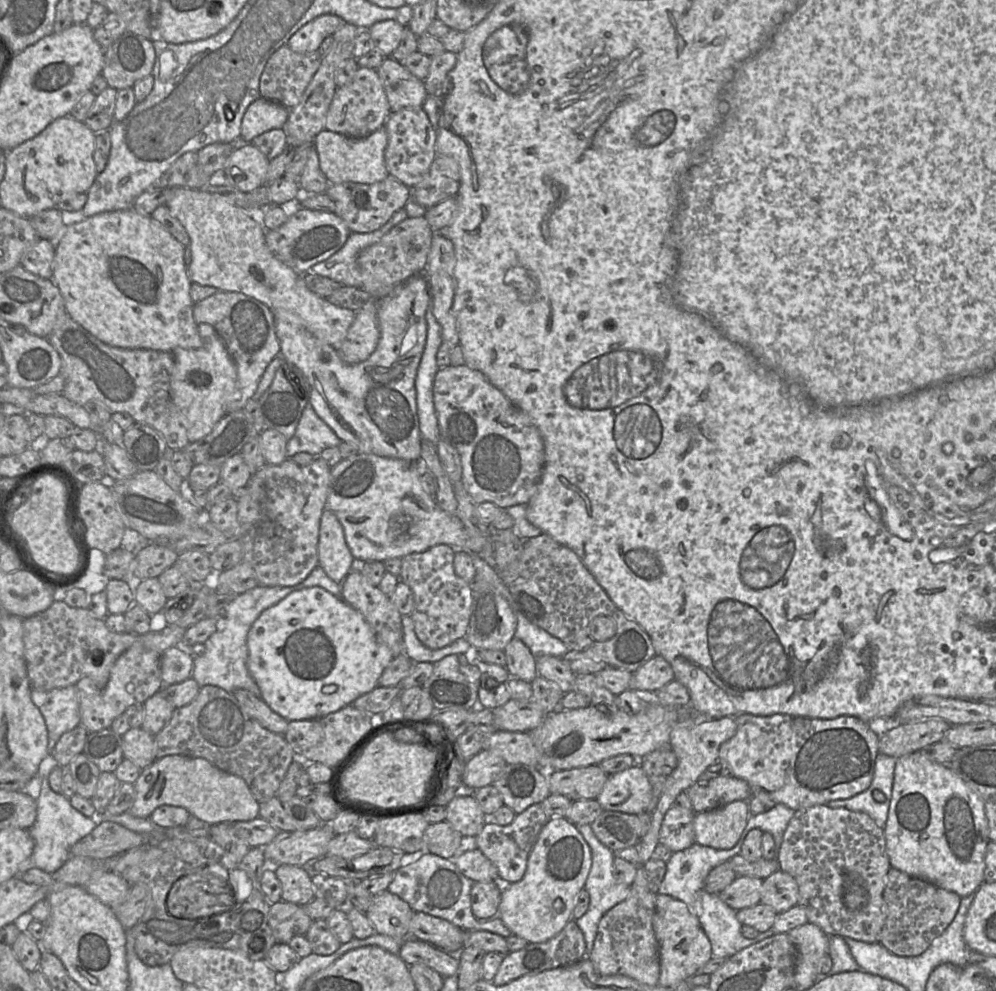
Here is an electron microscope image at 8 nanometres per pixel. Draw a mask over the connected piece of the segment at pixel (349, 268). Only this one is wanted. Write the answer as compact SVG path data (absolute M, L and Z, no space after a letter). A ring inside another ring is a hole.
M398 210L380 229L369 233L351 233L344 246L325 261L315 264L310 271L327 277L341 286L361 288L362 275L357 263L359 253L377 243L394 226L408 218L406 210Z

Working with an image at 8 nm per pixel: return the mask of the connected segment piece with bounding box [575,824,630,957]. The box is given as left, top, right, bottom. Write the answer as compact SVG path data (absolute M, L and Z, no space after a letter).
M588 824L576 826L578 831L583 835L585 841L588 843L591 849L592 858L591 869L584 885L584 889L590 896L589 908L582 917L575 920L584 934L586 942L585 957L588 957L593 949L600 919L609 909L624 901L629 896L630 886L617 881L613 876L613 862L615 854L598 840L591 826Z

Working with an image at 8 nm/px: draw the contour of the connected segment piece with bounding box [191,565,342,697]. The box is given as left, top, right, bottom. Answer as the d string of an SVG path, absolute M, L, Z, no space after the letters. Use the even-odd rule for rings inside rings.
M317 565L310 574L297 585L257 586L236 596L227 606L224 616L217 619L216 631L204 642L205 652L193 659L194 663L191 677L200 687L213 685L230 693L234 693L237 689L246 689L255 696L261 697L260 689L247 668L247 636L252 624L264 610L275 605L294 591L312 586L319 586L334 596L341 597L341 584L342 583L337 583L330 579L324 570Z

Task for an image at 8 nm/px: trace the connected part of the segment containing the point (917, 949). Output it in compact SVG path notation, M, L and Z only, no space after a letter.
M891 867L883 892L886 920L879 943L898 956L918 956L925 952L954 919L961 897L924 879L910 876Z

